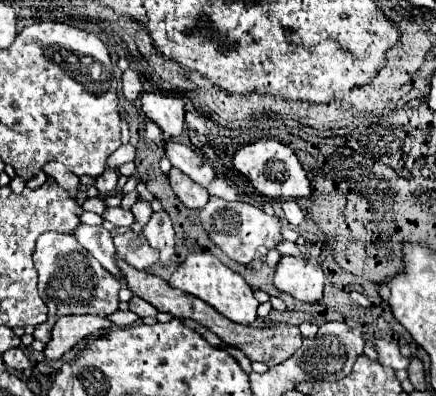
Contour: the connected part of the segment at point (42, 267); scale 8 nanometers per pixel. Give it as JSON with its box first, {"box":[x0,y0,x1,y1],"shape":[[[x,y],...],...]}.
{"box":[33,232,121,344],"shape":[[[45,232],[37,238],[33,262],[39,272],[39,296],[49,308],[49,318],[35,326],[33,338],[43,344],[49,340],[49,330],[55,326],[57,318],[65,314],[95,314],[109,316],[119,308],[119,290],[121,282],[115,276],[109,276],[105,268],[81,248],[75,236]]]}

